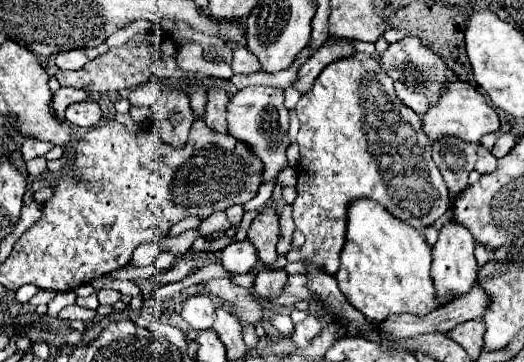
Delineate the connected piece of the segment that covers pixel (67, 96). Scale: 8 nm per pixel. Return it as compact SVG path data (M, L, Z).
M61 87L59 91L55 91L55 93L53 93L53 109L57 109L59 117L63 117L65 107L69 107L71 103L87 101L87 99L95 99L95 93L93 93L93 91L87 91L87 89Z

